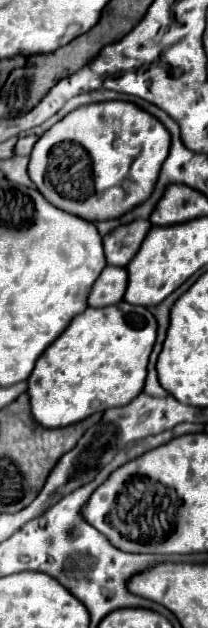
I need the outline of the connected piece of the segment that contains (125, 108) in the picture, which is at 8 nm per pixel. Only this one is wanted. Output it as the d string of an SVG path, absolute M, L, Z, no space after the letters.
M131 102L87 104L69 112L37 140L29 160L29 176L45 200L59 210L89 222L113 220L143 204L151 196L161 172L161 164L169 156L169 146L171 136L165 126L139 106Z

